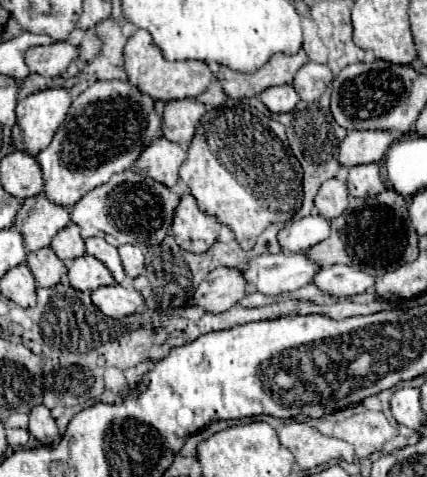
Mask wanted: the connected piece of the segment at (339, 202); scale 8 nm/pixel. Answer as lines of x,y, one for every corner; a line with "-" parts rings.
331,178
321,184
319,194
315,196
315,208
325,220
333,220
347,208
347,200
349,200
349,194
347,194
345,182

